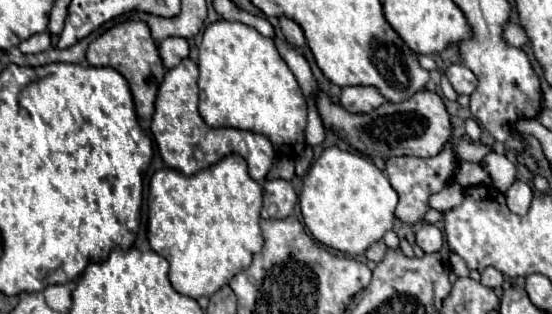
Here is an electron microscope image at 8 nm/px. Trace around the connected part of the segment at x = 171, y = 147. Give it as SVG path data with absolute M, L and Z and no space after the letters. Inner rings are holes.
M191 58L181 60L179 66L167 70L159 94L155 100L155 114L151 122L151 132L157 142L157 148L161 152L163 162L179 170L185 176L191 176L199 170L205 170L207 166L219 162L227 154L241 154L249 164L249 174L257 182L263 182L271 164L273 164L273 144L265 134L239 130L239 128L211 128L203 122L201 114L197 112L197 64Z

